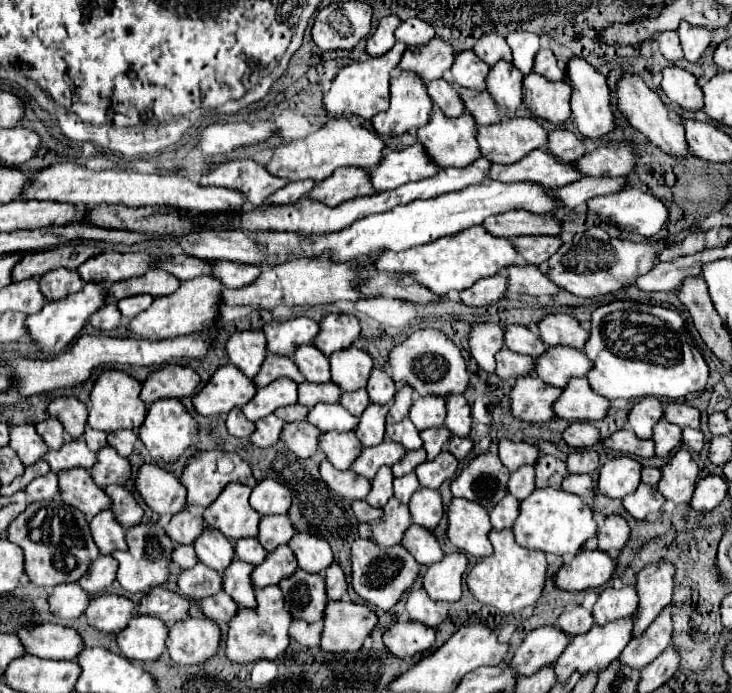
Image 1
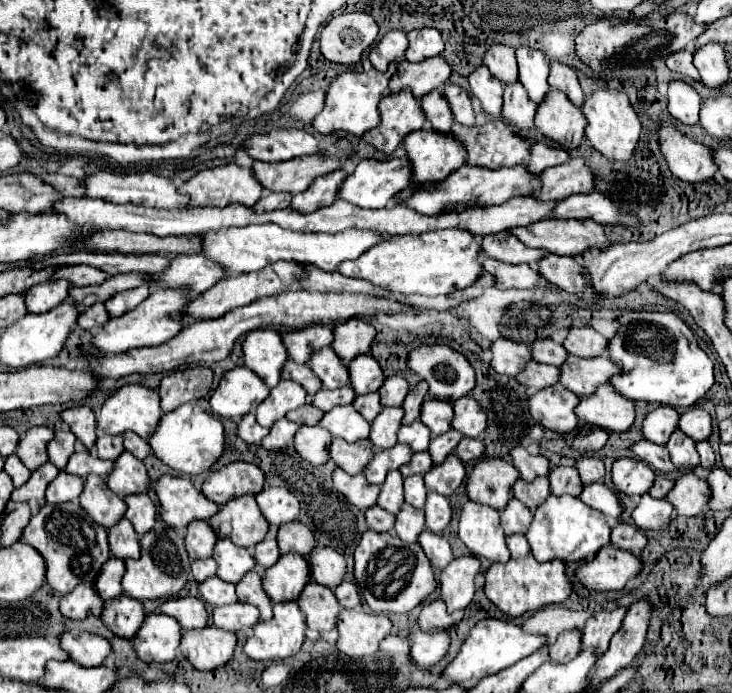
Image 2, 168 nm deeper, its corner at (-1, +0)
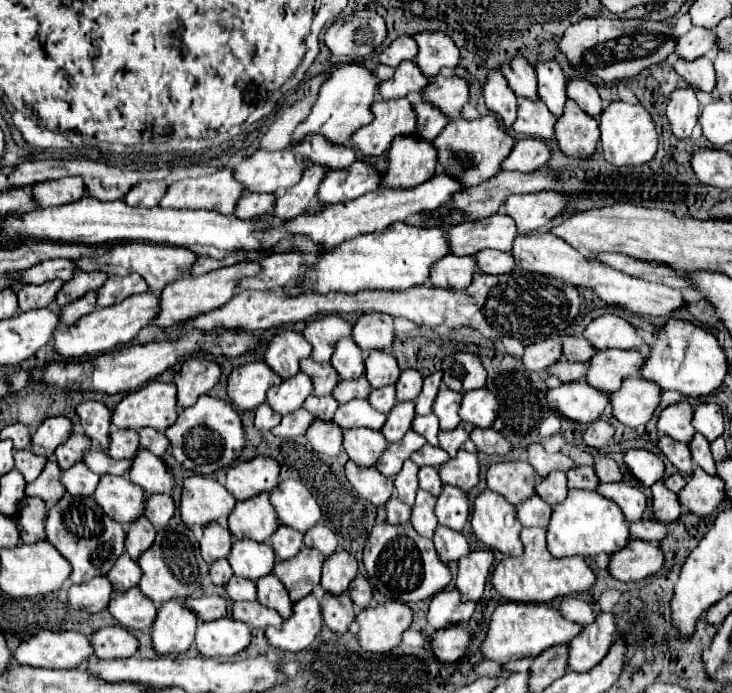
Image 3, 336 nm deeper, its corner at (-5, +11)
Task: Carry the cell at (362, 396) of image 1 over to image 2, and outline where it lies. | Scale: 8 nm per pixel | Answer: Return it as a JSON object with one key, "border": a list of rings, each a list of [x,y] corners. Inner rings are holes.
{"border":[[[367,393],[367,395],[357,395],[353,401],[353,407],[367,419],[373,421],[377,417],[377,413],[381,411],[381,403],[379,403],[379,393]]]}

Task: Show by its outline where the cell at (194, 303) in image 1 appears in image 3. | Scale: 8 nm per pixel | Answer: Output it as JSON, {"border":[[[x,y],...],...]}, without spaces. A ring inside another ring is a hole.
{"border":[[[149,292],[129,296],[127,300],[107,306],[107,308],[95,308],[95,312],[81,316],[81,320],[71,324],[65,332],[55,332],[55,336],[53,336],[55,352],[61,354],[65,360],[79,360],[85,356],[101,356],[119,344],[131,342],[143,326],[153,324],[157,310],[159,310],[159,298]]]}

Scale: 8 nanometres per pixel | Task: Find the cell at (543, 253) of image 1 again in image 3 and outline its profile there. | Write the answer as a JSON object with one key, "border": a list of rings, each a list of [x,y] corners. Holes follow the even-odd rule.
{"border":[[[495,212],[483,220],[447,228],[447,242],[455,256],[473,256],[483,248],[509,252],[517,234],[517,226],[507,214]]]}

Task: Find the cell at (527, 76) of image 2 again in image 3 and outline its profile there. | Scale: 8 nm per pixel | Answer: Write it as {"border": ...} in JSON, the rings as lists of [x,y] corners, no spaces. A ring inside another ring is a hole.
{"border":[[[547,60],[547,62],[539,62],[535,66],[537,70],[537,78],[539,78],[539,98],[547,104],[549,112],[559,118],[563,114],[565,108],[565,100],[567,100],[567,78],[563,74],[563,70],[559,68],[557,62]]]}

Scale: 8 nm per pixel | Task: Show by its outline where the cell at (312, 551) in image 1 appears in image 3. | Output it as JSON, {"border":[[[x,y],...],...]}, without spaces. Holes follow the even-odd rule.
{"border":[[[341,550],[325,560],[321,586],[329,594],[339,596],[349,590],[349,584],[355,576],[357,576],[357,560],[349,552]]]}

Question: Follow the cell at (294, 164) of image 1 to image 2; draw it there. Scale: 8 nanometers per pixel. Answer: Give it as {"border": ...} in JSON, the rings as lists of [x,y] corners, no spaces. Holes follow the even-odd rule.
{"border":[[[343,135],[337,137],[335,147],[337,153],[327,153],[327,155],[303,155],[299,159],[289,159],[279,163],[255,161],[253,173],[259,179],[259,183],[271,191],[301,193],[317,177],[341,169],[343,161],[347,161],[355,153],[351,141]]]}

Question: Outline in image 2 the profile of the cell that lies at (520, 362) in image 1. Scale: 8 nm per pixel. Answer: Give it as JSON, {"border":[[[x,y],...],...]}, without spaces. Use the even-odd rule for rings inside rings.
{"border":[[[531,361],[531,363],[527,363],[527,367],[523,367],[523,371],[519,371],[519,375],[515,375],[515,379],[519,383],[527,385],[529,389],[537,391],[537,389],[559,383],[559,367]]]}

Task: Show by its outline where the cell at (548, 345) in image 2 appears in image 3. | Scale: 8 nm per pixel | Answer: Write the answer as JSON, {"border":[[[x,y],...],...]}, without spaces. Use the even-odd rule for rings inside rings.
{"border":[[[567,336],[563,342],[563,354],[569,362],[589,362],[591,356],[595,356],[595,348],[585,338],[573,338]]]}

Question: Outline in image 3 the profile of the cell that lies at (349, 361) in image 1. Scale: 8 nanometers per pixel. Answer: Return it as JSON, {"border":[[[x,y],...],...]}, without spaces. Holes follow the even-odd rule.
{"border":[[[385,350],[369,352],[369,356],[365,360],[365,376],[373,388],[383,388],[383,386],[395,384],[399,374],[401,374],[401,370],[391,352],[385,352]]]}

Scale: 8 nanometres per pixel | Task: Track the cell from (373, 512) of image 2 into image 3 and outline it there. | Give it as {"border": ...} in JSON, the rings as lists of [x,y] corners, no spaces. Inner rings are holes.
{"border":[[[391,498],[391,500],[385,504],[385,510],[387,510],[387,522],[389,522],[389,524],[405,524],[405,522],[409,522],[409,518],[411,518],[411,506],[403,504],[403,502],[397,500],[397,498]]]}

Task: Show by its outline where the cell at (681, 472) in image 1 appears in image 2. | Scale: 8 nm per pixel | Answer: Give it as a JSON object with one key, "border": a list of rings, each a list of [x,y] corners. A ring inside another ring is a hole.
{"border":[[[683,471],[675,479],[675,487],[667,495],[669,503],[675,507],[677,515],[697,515],[709,499],[709,485],[699,479],[693,471]]]}

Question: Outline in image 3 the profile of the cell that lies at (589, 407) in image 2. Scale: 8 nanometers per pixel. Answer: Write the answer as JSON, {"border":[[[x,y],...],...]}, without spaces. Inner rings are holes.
{"border":[[[639,374],[629,376],[617,392],[609,394],[613,416],[633,428],[645,426],[661,402],[661,392],[655,382],[643,380]]]}

